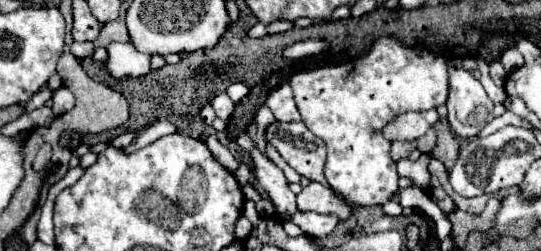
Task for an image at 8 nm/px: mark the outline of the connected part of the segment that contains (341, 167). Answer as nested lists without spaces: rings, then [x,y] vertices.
[[[391,35],[375,39],[371,49],[353,63],[347,61],[341,65],[325,65],[309,71],[299,71],[289,79],[297,109],[301,113],[301,121],[311,133],[327,143],[327,183],[333,195],[339,197],[341,203],[349,205],[351,211],[369,205],[383,205],[397,193],[397,165],[395,161],[389,161],[389,141],[381,137],[381,129],[401,113],[427,111],[443,105],[447,101],[447,79],[447,65],[443,57],[437,57],[433,53],[417,55],[413,47],[405,47],[399,39]]]

